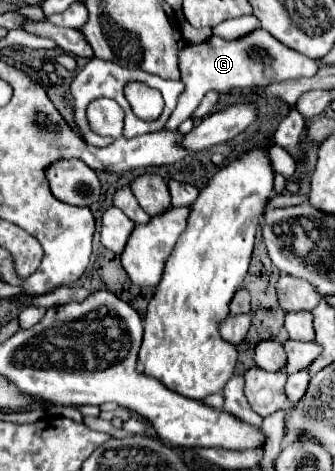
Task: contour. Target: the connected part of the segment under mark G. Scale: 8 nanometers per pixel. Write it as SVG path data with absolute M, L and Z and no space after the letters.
M256 29L254 33L236 41L210 37L200 45L186 45L180 51L180 73L182 73L184 93L180 95L178 105L166 123L166 129L170 131L178 131L178 125L192 117L202 97L210 91L228 93L232 89L258 89L258 87L264 87L264 81L288 81L288 79L314 77L318 73L318 65L316 61L302 57L294 49L288 49L264 29Z

